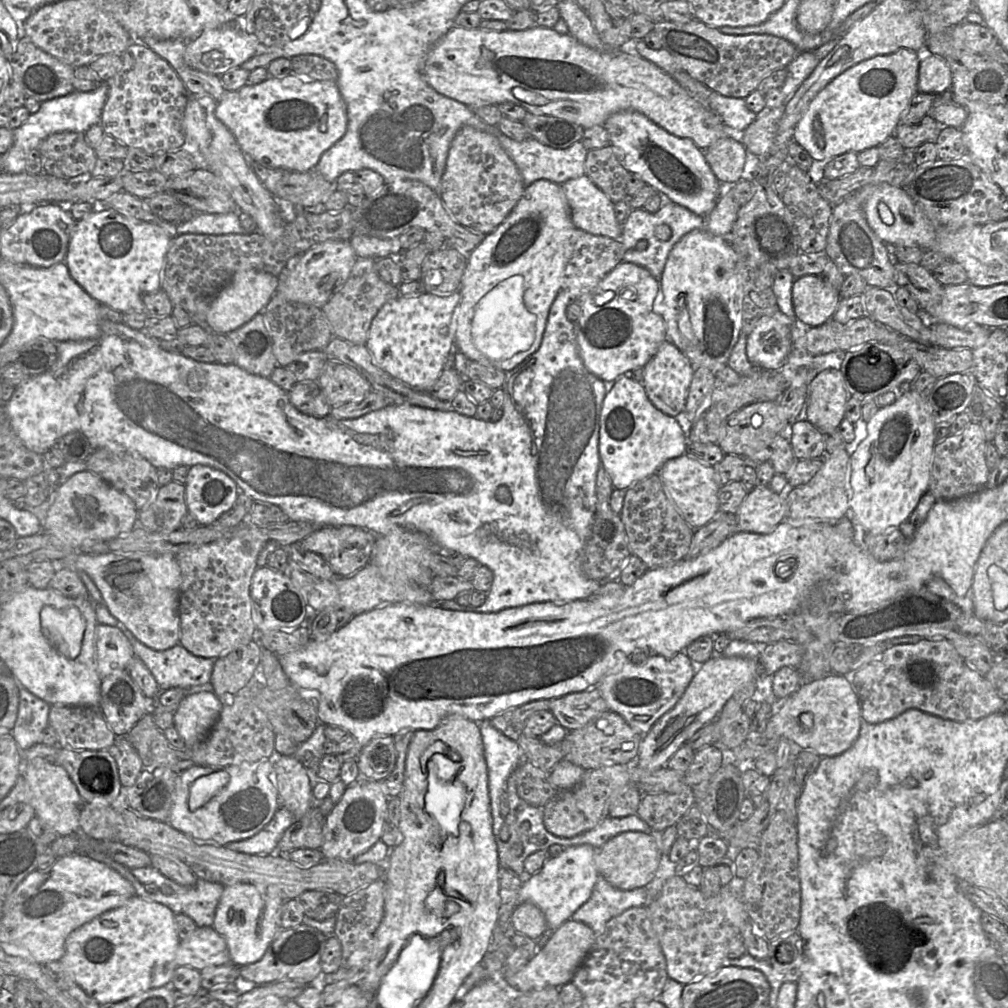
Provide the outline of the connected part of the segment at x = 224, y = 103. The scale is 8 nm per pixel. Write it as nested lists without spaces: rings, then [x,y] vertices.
[[[292,73],[285,77],[269,76],[257,85],[246,84],[239,90],[225,91],[217,101],[215,116],[233,133],[244,155],[253,162],[296,172],[316,170],[323,153],[344,136],[348,124],[346,103],[337,82],[309,80]]]

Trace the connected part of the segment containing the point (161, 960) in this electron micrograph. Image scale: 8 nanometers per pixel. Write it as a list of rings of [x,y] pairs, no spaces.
[[[133,896],[125,904],[109,910],[74,930],[66,939],[65,951],[59,960],[75,982],[100,1005],[120,1002],[154,988],[170,985],[176,951],[179,946],[175,913],[158,902]]]

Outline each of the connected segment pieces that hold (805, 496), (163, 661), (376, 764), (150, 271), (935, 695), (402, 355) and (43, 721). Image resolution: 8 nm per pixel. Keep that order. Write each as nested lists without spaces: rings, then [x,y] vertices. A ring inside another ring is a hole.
[[[844,445],[833,453],[824,455],[821,459],[821,468],[808,483],[785,493],[788,505],[787,520],[814,519],[837,522],[849,511],[849,501],[853,494],[850,485],[850,454]]]
[[[95,603],[95,611],[96,619],[99,624],[117,627],[124,633],[132,645],[135,656],[140,658],[145,663],[155,678],[160,690],[164,691],[174,687],[187,690],[191,687],[204,685],[210,682],[210,677],[216,658],[195,656],[180,644],[163,651],[154,650],[138,641],[127,629],[127,627],[110,613],[105,603]]]
[[[377,736],[362,746],[356,757],[360,776],[383,781],[394,769],[396,749],[393,736]]]
[[[104,209],[76,223],[64,262],[71,277],[98,303],[120,313],[145,313],[142,296],[161,289],[164,259],[171,240],[159,226],[125,217],[114,209]]]
[[[921,638],[918,642],[915,643],[898,644],[893,647],[890,647],[883,653],[876,656],[874,659],[872,659],[869,663],[862,666],[856,672],[853,672],[850,679],[852,686],[859,698],[862,722],[867,722],[869,724],[877,724],[892,719],[908,709],[918,709],[925,713],[929,713],[940,718],[953,721],[979,720],[993,713],[1005,712],[1006,710],[1006,697],[999,694],[997,690],[993,687],[993,685],[985,678],[984,675],[970,668],[966,664],[964,659],[960,656],[955,646],[945,639]]]
[[[458,291],[447,296],[427,292],[419,296],[398,296],[384,304],[374,317],[365,346],[377,365],[392,377],[418,391],[430,389],[444,370],[451,347],[455,345],[455,309],[459,300]]]
[[[20,687],[18,715],[11,732],[21,751],[43,743],[42,732],[48,726],[50,708],[49,703]]]

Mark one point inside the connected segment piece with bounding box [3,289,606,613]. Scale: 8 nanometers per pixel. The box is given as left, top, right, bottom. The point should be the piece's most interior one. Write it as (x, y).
(519, 495)

